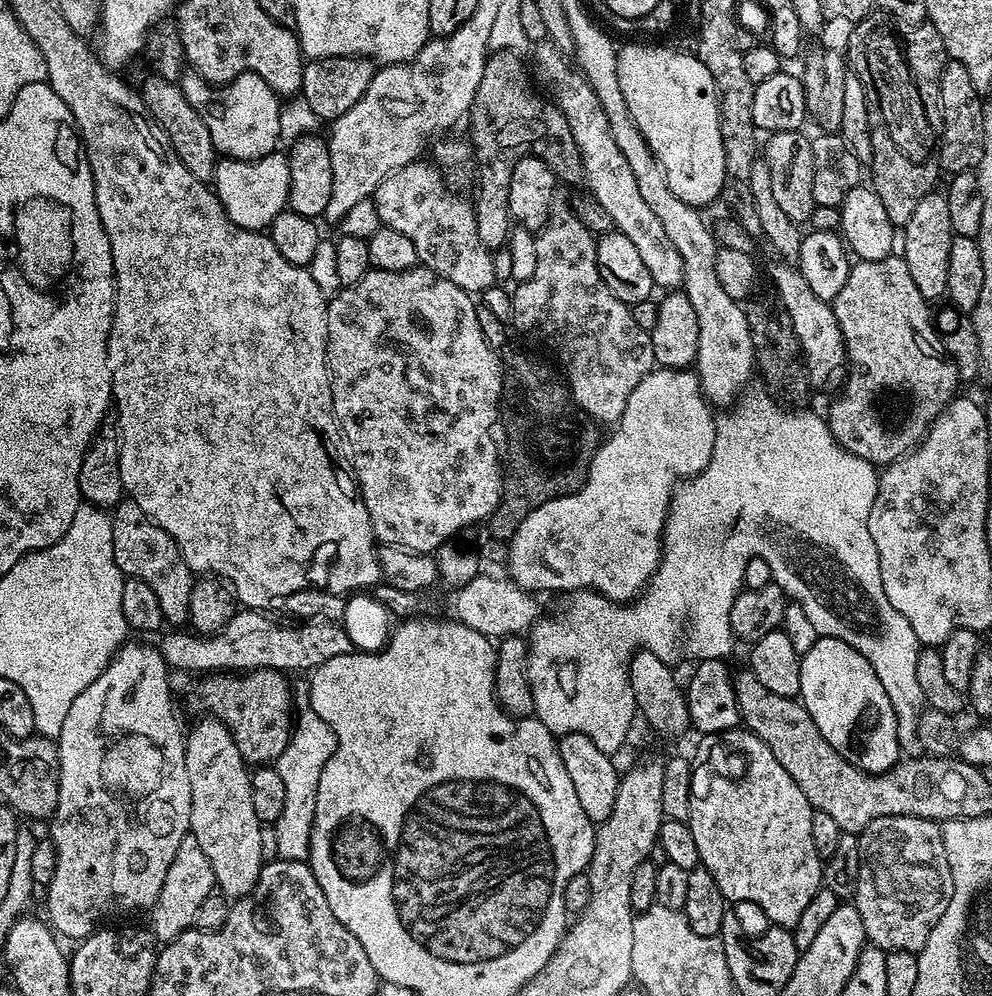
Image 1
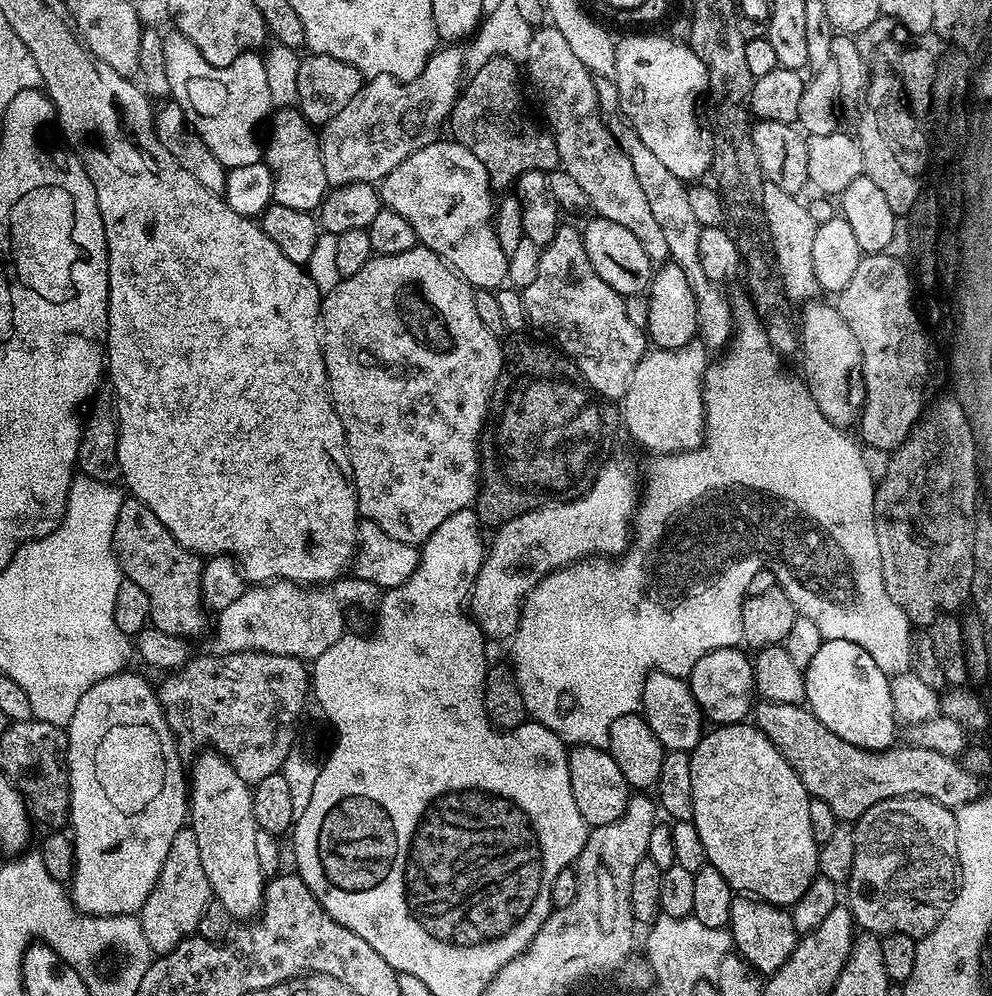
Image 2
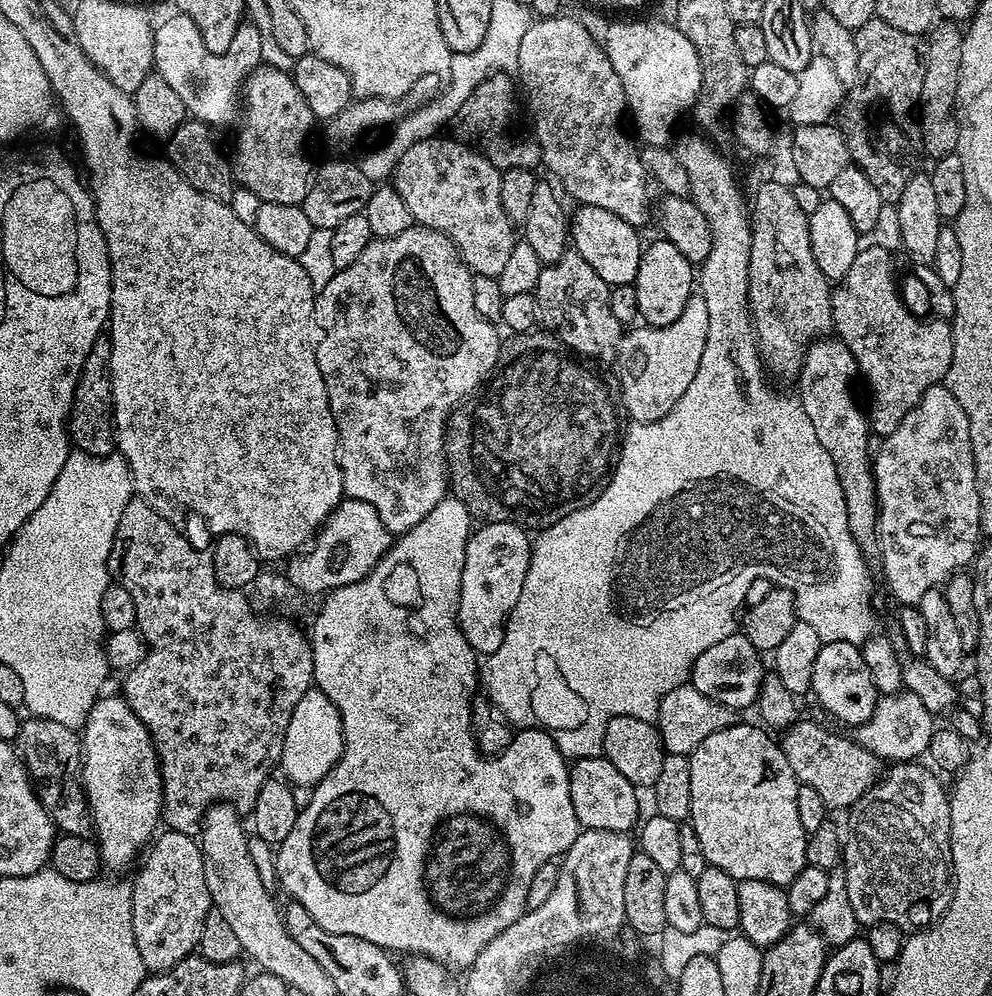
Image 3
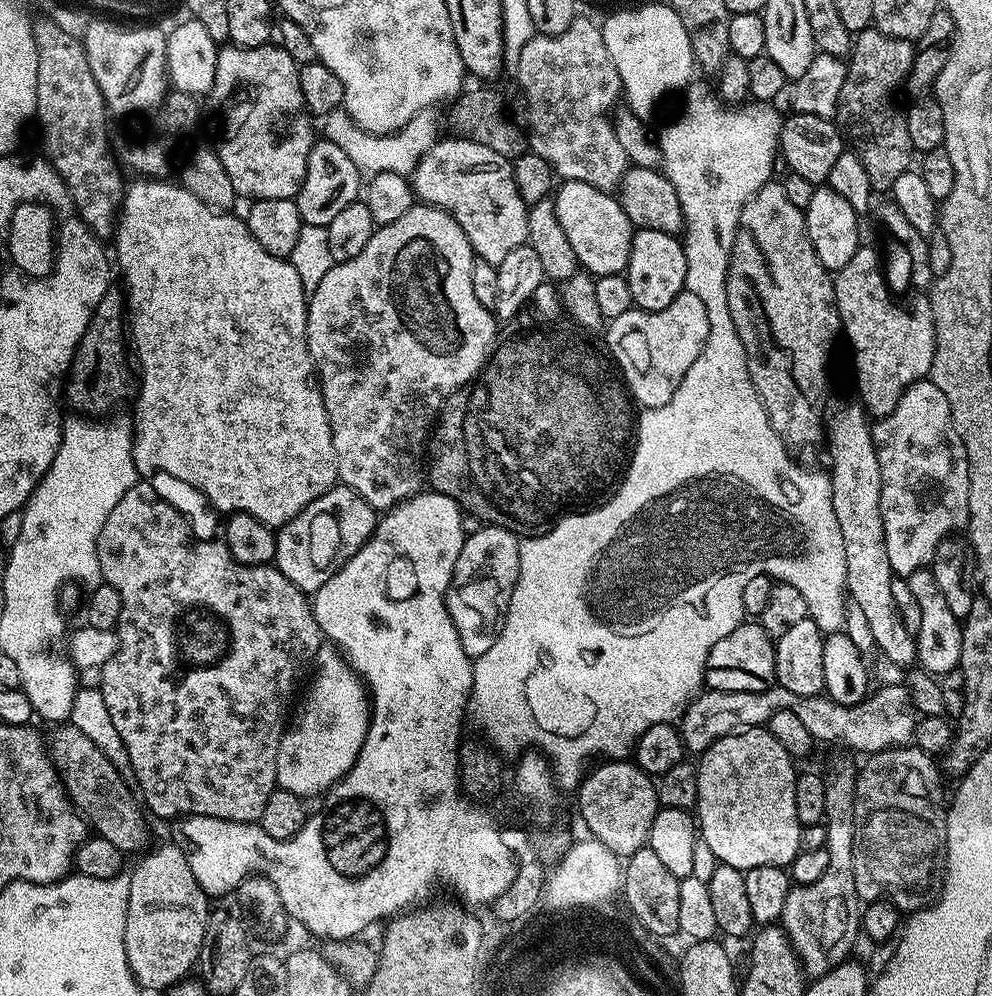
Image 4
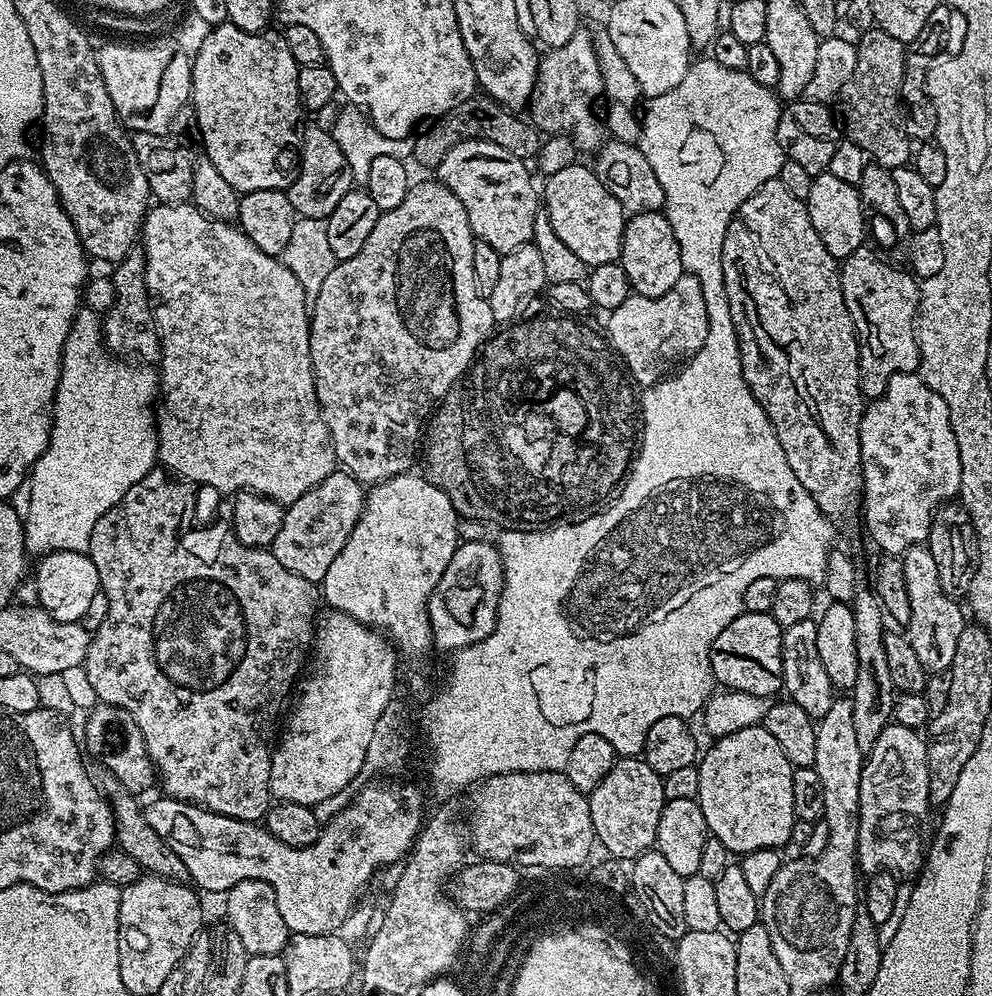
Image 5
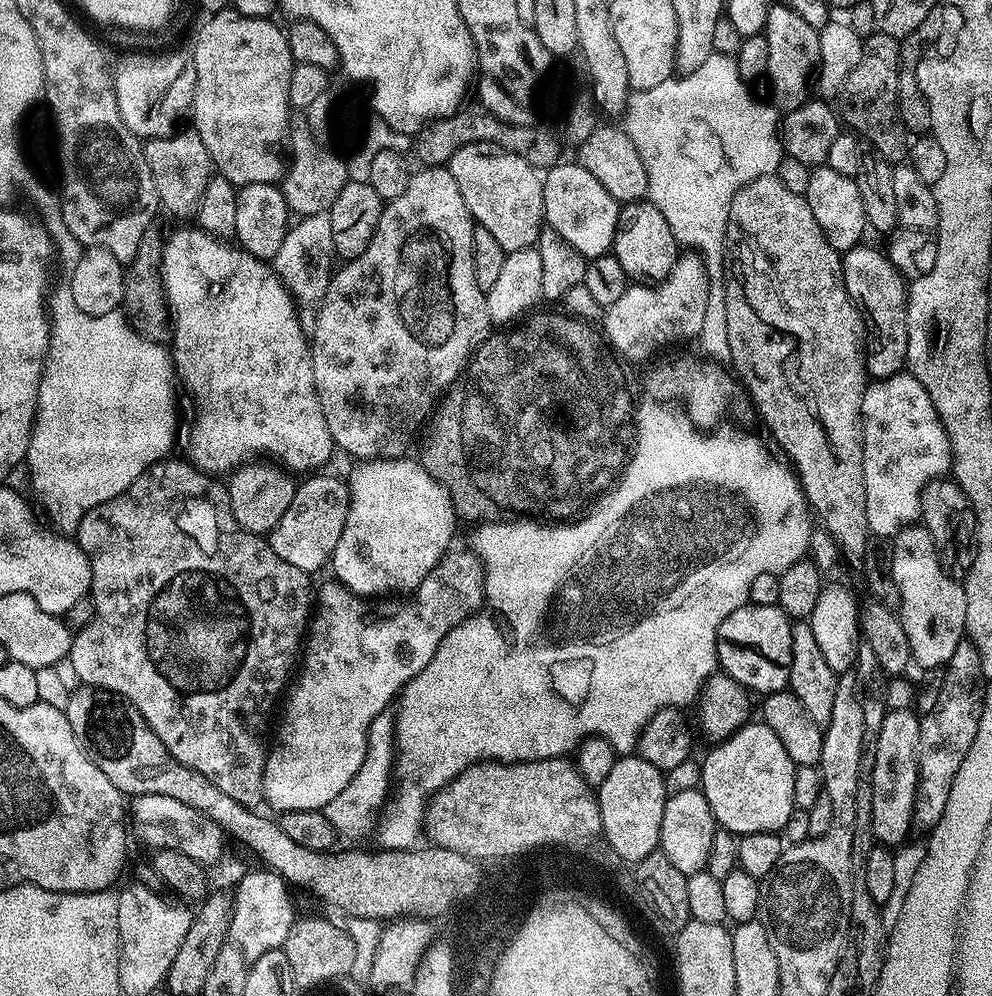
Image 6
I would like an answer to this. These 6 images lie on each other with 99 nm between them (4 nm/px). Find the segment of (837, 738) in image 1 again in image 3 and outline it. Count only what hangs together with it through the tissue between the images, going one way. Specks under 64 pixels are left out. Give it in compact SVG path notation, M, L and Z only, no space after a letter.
M850 642L821 643L814 664L811 695L840 724L855 726L866 722L874 714L878 691L861 649Z

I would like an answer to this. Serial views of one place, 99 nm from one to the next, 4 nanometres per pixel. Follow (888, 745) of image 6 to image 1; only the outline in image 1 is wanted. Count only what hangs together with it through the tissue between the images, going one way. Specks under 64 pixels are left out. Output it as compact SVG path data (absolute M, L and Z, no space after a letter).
M883 816L866 825L858 839L860 865L854 903L858 914L862 914L867 943L877 944L885 952L906 950L920 953L926 946L926 938L930 938L930 930L934 930L938 918L946 914L946 906L950 906L950 898L954 894L954 878L941 825L935 820L917 816Z

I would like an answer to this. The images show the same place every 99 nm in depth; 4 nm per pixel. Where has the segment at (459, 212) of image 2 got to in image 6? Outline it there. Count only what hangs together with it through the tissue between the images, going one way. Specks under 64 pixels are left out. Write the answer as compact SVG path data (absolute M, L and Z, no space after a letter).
M471 144L470 146L462 146L462 150L458 150L458 154L454 154L449 160L446 167L450 170L450 174L454 174L454 182L458 182L458 190L462 190L462 198L466 198L466 206L468 212L472 216L473 221L479 227L490 230L490 235L498 241L498 246L502 246L505 254L514 250L522 250L523 248L531 248L539 241L540 233L545 227L544 222L544 182L541 173L537 169L520 158L517 154L508 153L506 150L494 146L493 144Z

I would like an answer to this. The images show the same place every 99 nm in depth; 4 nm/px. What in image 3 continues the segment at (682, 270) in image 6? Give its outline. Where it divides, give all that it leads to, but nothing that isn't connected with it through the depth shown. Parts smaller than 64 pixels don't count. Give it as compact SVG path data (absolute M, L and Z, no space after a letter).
M693 294L686 302L686 310L682 310L682 314L678 314L678 322L670 322L670 326L666 326L665 328L632 326L621 335L620 350L618 353L618 365L620 364L620 392L624 395L624 408L632 415L631 419L635 423L653 424L656 421L660 421L666 414L670 414L670 410L674 410L678 398L682 398L682 394L686 394L686 386L690 386L690 381L694 378L694 373L698 371L698 362L702 362L702 350L706 350L706 330L710 330L710 313L706 311L706 302L704 299L699 294Z

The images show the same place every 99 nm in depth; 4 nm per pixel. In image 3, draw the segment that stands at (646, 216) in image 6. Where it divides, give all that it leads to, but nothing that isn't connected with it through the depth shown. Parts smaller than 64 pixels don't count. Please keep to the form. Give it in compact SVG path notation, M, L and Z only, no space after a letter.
M656 238L652 245L645 247L640 254L638 262L638 274L635 278L636 293L638 294L639 319L650 328L665 328L670 326L670 322L678 322L678 314L686 310L686 302L694 294L694 265L687 260L668 240Z

